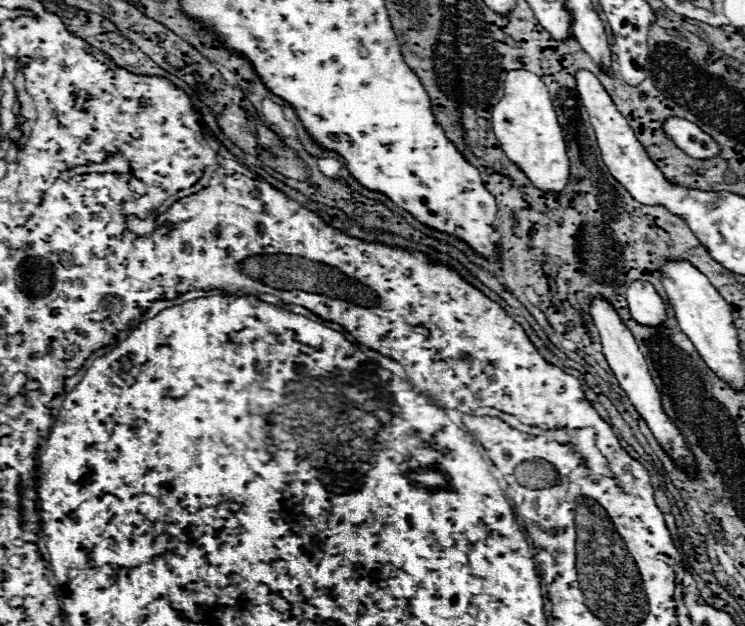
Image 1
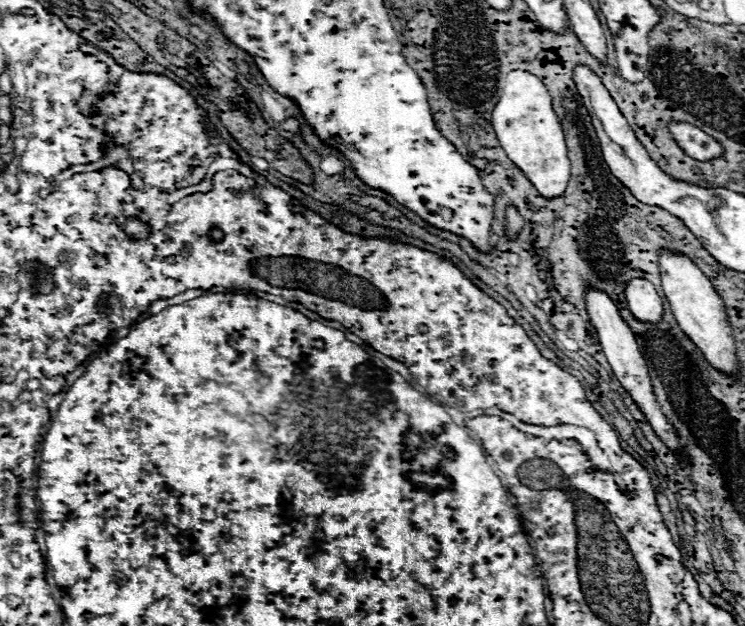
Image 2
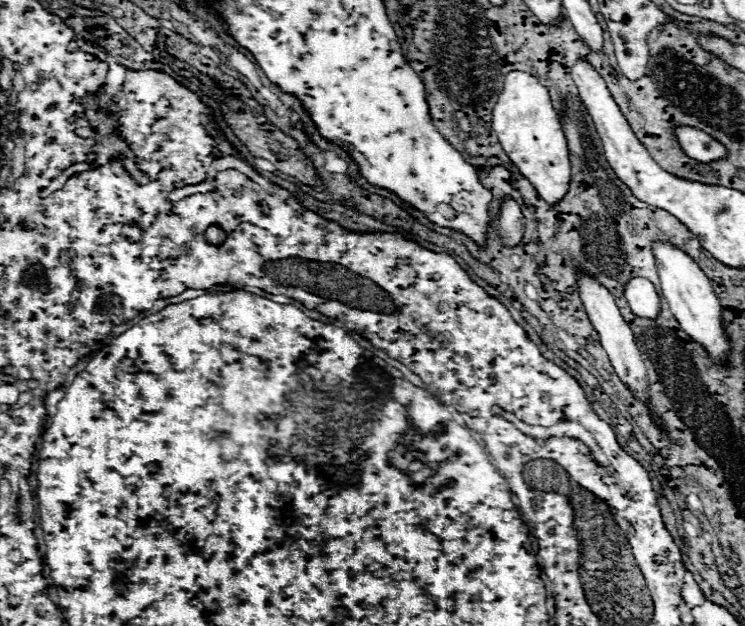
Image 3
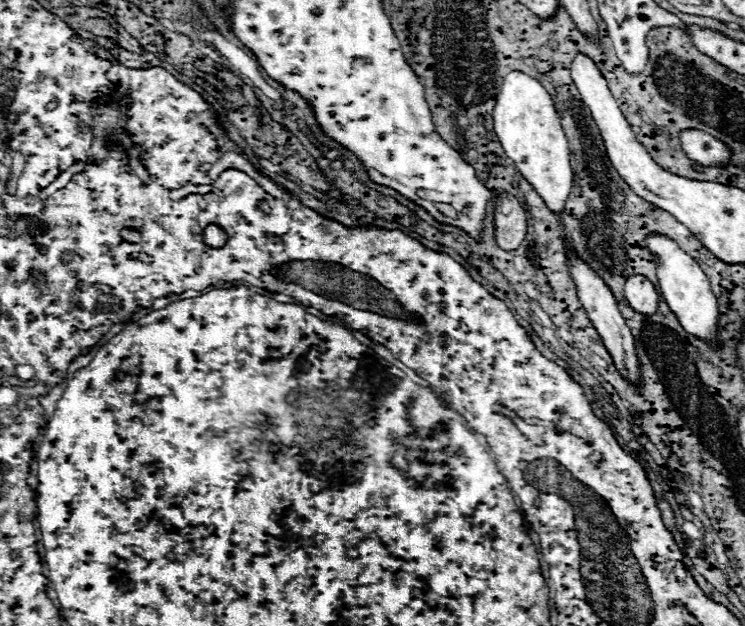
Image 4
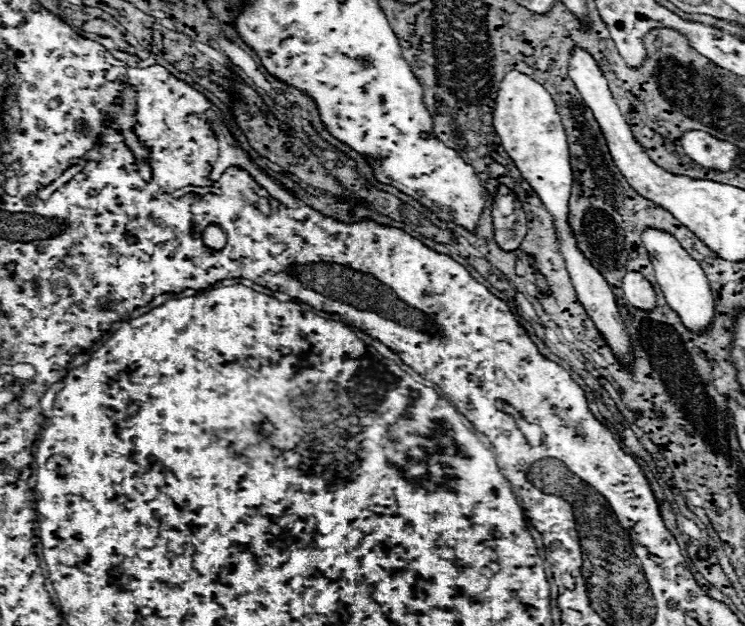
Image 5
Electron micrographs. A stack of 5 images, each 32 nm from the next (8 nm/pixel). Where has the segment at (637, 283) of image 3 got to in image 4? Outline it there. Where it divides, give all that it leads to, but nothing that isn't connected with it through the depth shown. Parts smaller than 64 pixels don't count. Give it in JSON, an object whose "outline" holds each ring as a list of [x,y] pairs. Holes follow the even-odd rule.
{"outline":[[[630,276],[624,286],[624,298],[642,316],[652,316],[658,310],[658,292],[644,276]]]}

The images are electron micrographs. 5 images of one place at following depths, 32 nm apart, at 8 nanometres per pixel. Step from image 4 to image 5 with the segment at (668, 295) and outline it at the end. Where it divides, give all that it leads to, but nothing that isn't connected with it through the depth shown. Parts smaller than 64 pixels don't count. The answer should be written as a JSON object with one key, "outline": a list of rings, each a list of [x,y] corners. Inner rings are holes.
{"outline":[[[650,228],[642,234],[642,242],[652,258],[656,280],[658,280],[658,286],[660,286],[668,306],[680,316],[682,324],[686,328],[690,328],[690,332],[698,332],[698,334],[706,332],[708,326],[714,322],[716,302],[714,302],[710,284],[708,284],[708,278],[702,272],[700,264],[678,244],[676,238],[672,238],[666,232]]]}

